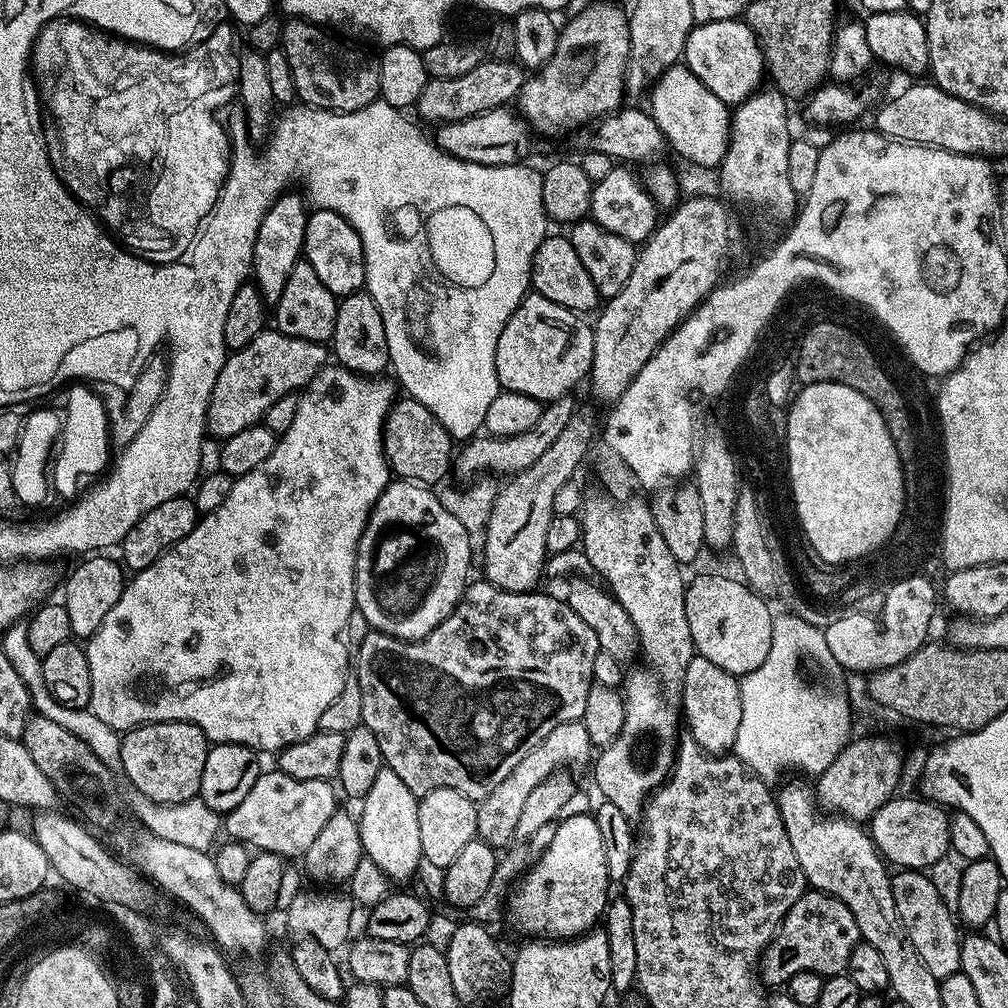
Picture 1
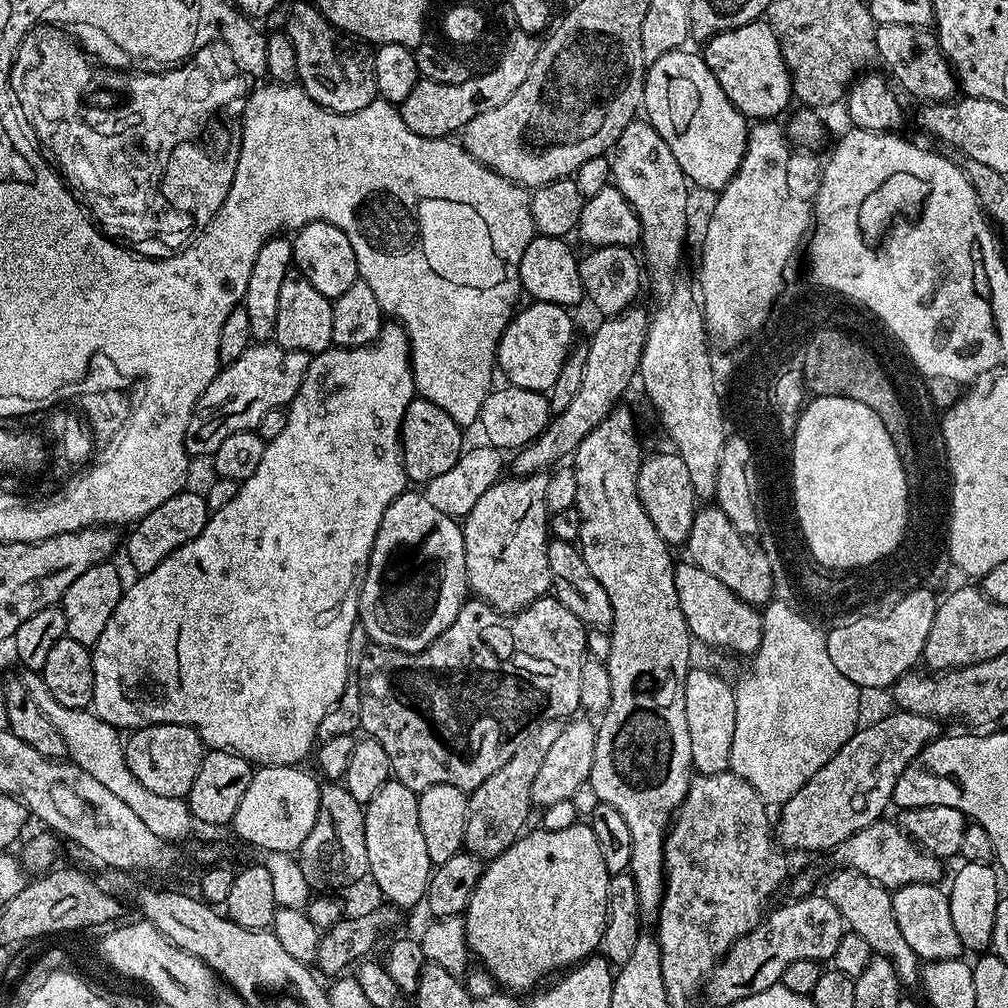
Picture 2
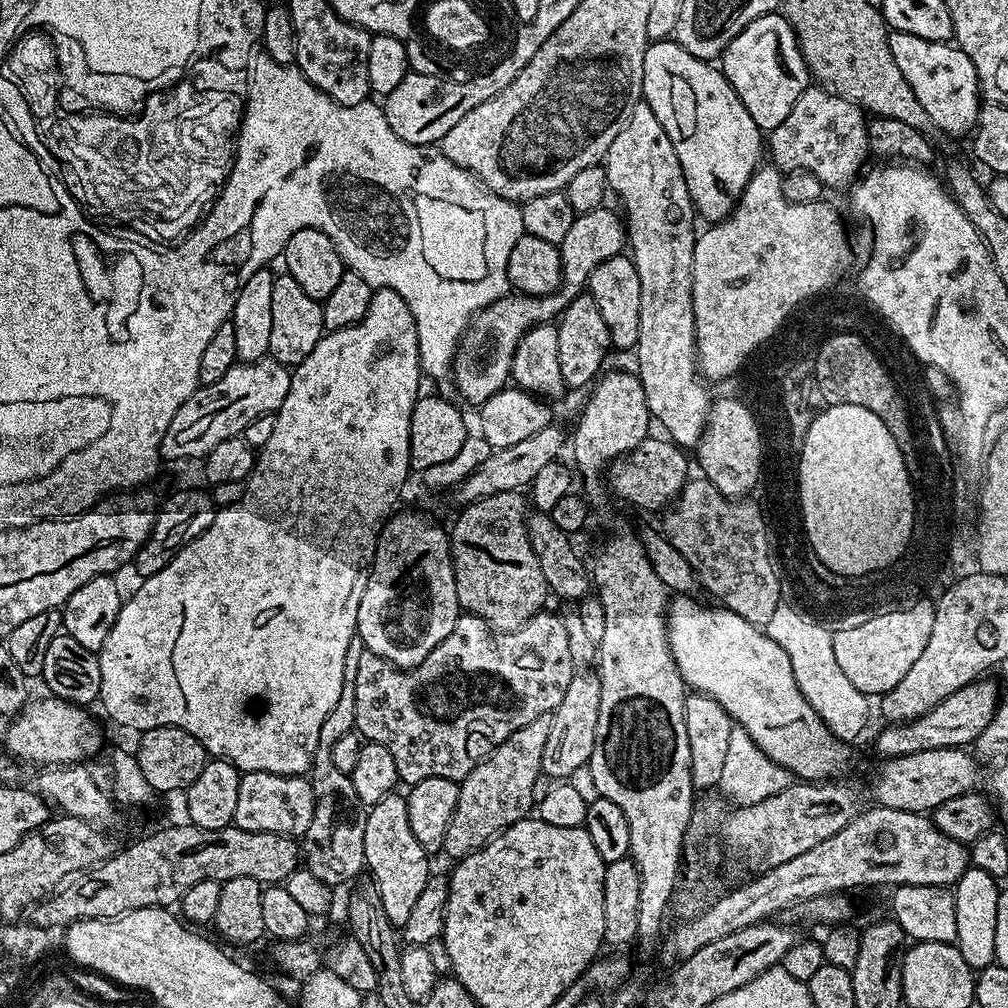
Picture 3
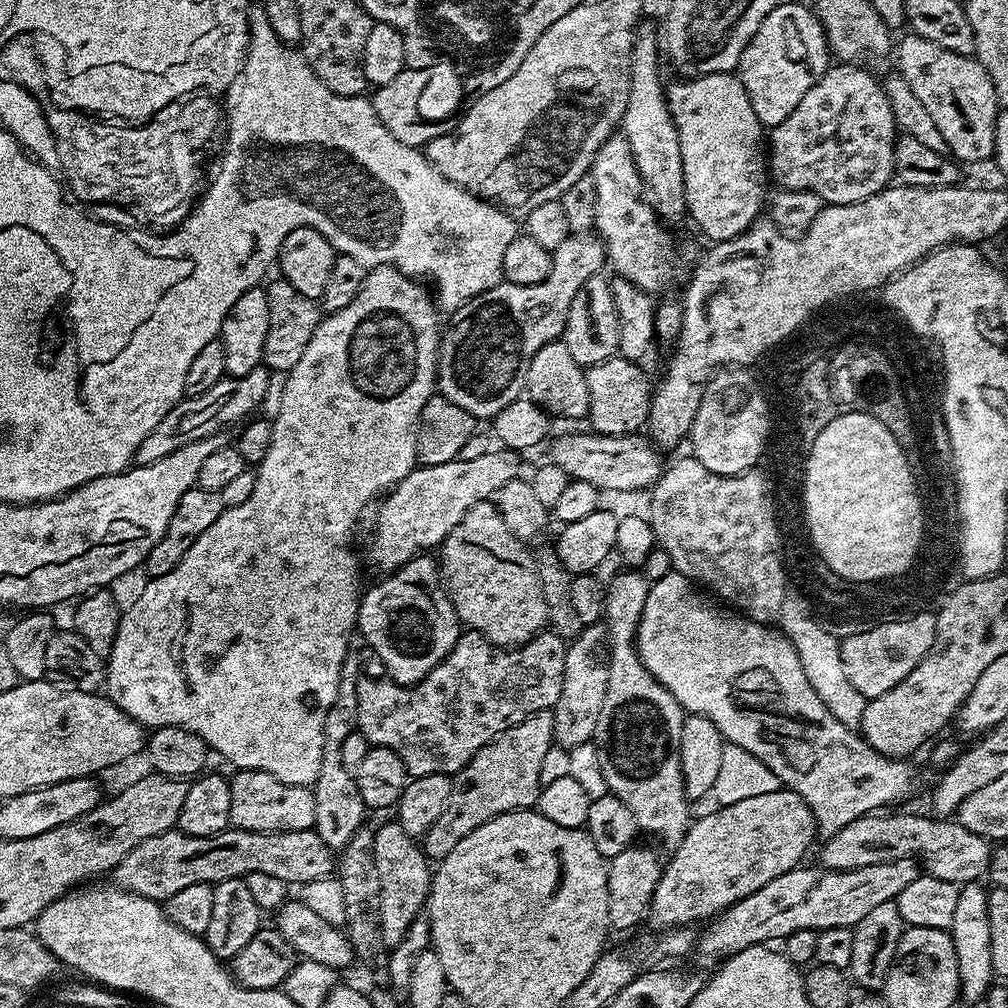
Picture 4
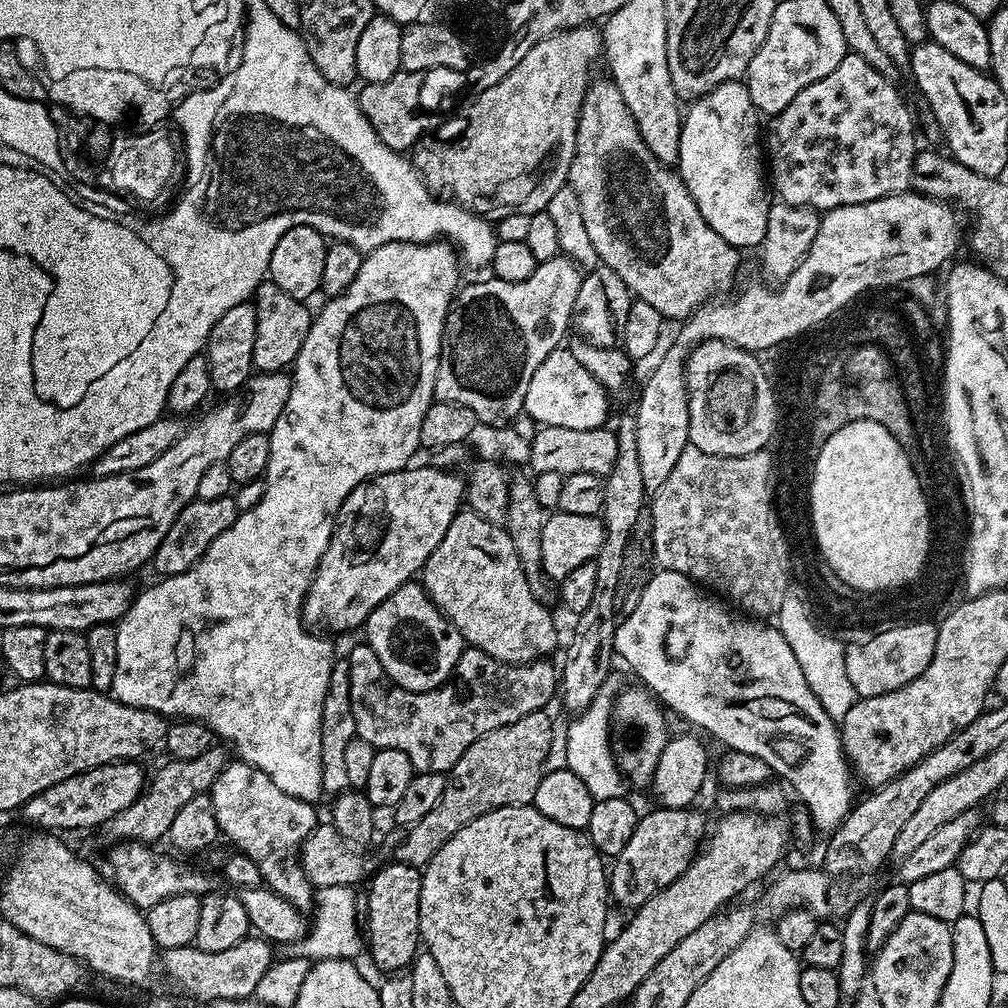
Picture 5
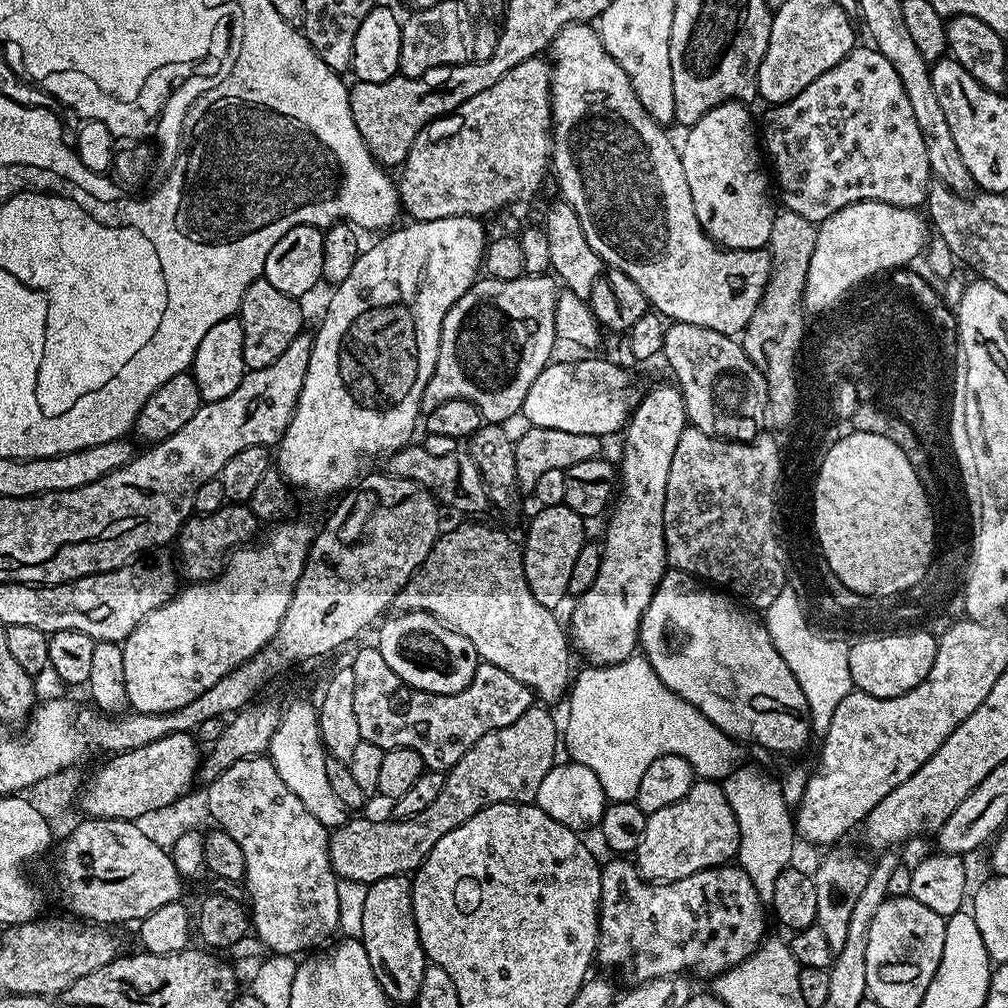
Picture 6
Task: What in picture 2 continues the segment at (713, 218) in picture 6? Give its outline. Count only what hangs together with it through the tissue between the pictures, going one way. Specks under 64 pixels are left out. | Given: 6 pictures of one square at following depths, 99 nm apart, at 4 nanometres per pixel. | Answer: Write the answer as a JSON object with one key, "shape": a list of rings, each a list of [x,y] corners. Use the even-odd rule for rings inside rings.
{"shape":[[[683,47],[662,54],[656,61],[647,65],[644,74],[643,115],[649,124],[662,134],[666,146],[674,150],[674,158],[678,158],[678,166],[682,166],[684,177],[693,185],[705,188],[711,194],[719,193],[734,178],[748,145],[749,121],[726,98],[726,90],[718,86],[718,78],[706,66],[703,55],[686,52]]]}

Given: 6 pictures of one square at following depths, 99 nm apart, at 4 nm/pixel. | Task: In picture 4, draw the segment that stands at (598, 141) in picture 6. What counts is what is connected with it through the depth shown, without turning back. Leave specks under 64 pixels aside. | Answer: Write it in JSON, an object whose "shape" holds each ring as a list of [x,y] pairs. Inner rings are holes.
{"shape":[[[623,135],[609,136],[598,154],[592,160],[590,175],[594,182],[596,195],[596,226],[595,231],[604,242],[606,260],[609,265],[616,267],[616,276],[625,276],[634,286],[649,294],[657,294],[663,288],[668,288],[676,280],[676,259],[680,252],[676,249],[676,240],[667,232],[665,225],[652,207],[642,178],[638,174],[638,166],[630,154],[630,146],[624,141]]]}

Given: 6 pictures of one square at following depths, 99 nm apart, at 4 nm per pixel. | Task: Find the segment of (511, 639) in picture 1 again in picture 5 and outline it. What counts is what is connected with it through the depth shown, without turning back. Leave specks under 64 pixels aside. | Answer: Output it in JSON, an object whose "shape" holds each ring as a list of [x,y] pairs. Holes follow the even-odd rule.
{"shape":[[[366,642],[354,645],[346,653],[346,659],[350,670],[350,706],[354,709],[357,737],[376,748],[402,750],[402,754],[410,758],[416,772],[451,772],[458,758],[462,758],[462,754],[466,754],[468,747],[478,742],[478,738],[490,734],[490,730],[498,730],[498,726],[518,722],[518,718],[526,718],[526,714],[541,711],[558,692],[558,668],[548,658],[531,660],[528,664],[507,664],[482,650],[469,647],[466,652],[468,684],[449,682],[428,692],[411,692],[393,682],[386,674],[378,654],[374,654]]]}

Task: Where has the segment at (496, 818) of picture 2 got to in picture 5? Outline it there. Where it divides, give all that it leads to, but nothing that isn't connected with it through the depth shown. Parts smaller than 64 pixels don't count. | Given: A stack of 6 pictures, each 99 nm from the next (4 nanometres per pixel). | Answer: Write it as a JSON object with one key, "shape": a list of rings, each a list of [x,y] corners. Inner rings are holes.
{"shape":[[[543,710],[534,714],[526,714],[526,718],[518,718],[518,722],[498,726],[498,730],[490,730],[490,734],[478,738],[478,742],[470,745],[466,754],[462,754],[462,758],[458,758],[452,771],[447,773],[448,781],[446,790],[442,794],[442,802],[434,806],[434,810],[430,810],[426,818],[407,825],[401,831],[404,833],[401,834],[400,841],[396,844],[395,859],[412,868],[423,869],[424,865],[430,862],[430,858],[434,858],[434,854],[438,854],[438,850],[442,850],[442,846],[450,842],[450,838],[454,838],[458,830],[462,830],[462,826],[474,822],[474,818],[495,808],[518,806],[519,804],[531,805],[538,791],[539,782],[546,773],[544,763],[549,753],[550,740],[551,718]]]}

